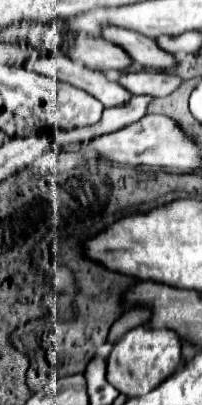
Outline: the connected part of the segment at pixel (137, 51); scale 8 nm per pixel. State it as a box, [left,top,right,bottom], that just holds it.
[107,32,179,70]

